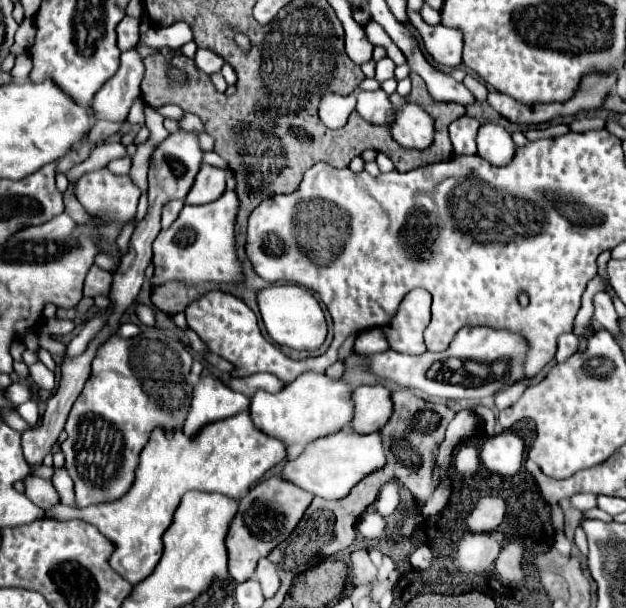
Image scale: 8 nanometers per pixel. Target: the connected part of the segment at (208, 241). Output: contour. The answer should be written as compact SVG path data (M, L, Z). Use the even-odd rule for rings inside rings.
M223 192L221 198L203 206L183 206L169 230L161 230L153 244L155 276L151 284L167 280L183 280L187 284L201 282L235 282L241 278L241 266L235 258L233 224L237 216L237 194Z

